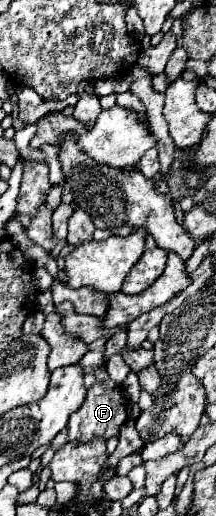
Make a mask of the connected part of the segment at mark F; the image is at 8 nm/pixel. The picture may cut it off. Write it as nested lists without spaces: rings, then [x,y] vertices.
[[[95,340],[87,354],[81,358],[81,366],[83,366],[83,374],[85,374],[85,388],[87,388],[87,398],[83,402],[83,406],[69,418],[67,424],[67,436],[69,442],[77,442],[77,444],[85,444],[91,442],[95,438],[113,438],[119,436],[121,426],[127,422],[129,418],[129,408],[127,408],[127,400],[123,396],[123,388],[113,382],[107,374],[107,370],[103,368],[103,350],[105,350],[105,340]]]

